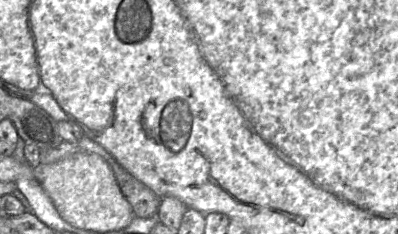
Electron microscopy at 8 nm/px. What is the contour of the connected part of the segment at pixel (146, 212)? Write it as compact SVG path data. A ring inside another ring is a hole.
M108 160L122 194L131 205L134 215L139 218L149 218L157 215L161 197L148 186L135 178L117 161Z

